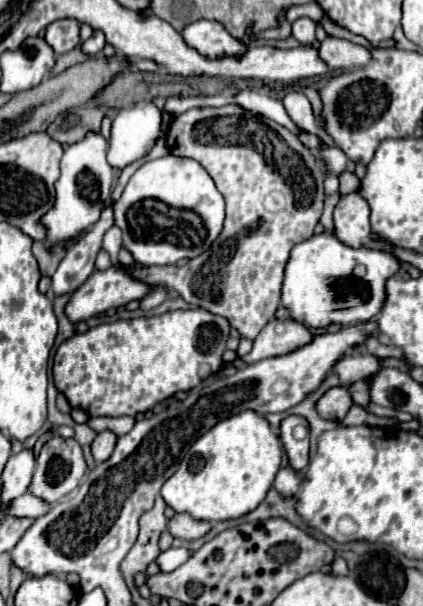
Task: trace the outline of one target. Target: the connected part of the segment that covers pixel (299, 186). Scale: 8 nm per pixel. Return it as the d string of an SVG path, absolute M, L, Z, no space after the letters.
M224 105L224 107L206 107L206 109L190 109L172 119L166 131L166 145L176 157L190 157L198 161L208 175L214 179L218 191L226 199L226 221L220 237L212 243L212 247L200 257L188 261L182 267L166 265L166 267L126 267L120 265L134 279L166 285L174 289L184 301L190 305L208 309L216 315L228 319L228 323L240 331L242 337L254 339L260 329L274 317L280 303L280 287L284 279L284 265L292 247L300 241L306 241L314 235L314 227L322 215L324 203L324 175L316 163L316 157L310 149L306 149L294 133L286 127L254 115L240 105Z

